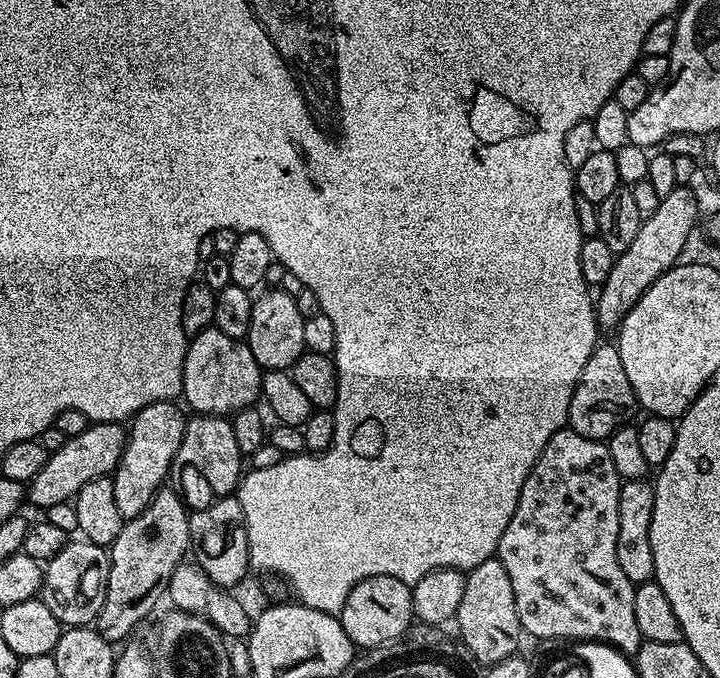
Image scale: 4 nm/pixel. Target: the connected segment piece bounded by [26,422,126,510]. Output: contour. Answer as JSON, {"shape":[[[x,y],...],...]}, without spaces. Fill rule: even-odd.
{"shape":[[[92,422],[82,434],[69,436],[66,446],[51,453],[46,466],[42,466],[42,470],[38,470],[38,474],[27,485],[27,503],[40,510],[66,504],[78,494],[78,490],[82,490],[82,486],[86,486],[86,482],[111,476],[124,453],[125,439],[126,428],[120,422]]]}

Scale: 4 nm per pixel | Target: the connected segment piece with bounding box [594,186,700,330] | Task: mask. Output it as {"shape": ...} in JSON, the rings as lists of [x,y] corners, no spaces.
{"shape":[[[677,186],[670,190],[670,194],[661,196],[658,210],[641,219],[634,242],[630,242],[630,246],[626,246],[626,250],[617,255],[614,270],[610,270],[610,278],[606,278],[606,282],[599,285],[598,295],[594,300],[596,323],[601,329],[619,329],[620,324],[638,302],[638,298],[646,294],[649,286],[659,276],[681,263],[683,256],[680,255],[683,254],[684,247],[687,246],[688,239],[700,220],[700,204],[692,190],[688,186]]]}

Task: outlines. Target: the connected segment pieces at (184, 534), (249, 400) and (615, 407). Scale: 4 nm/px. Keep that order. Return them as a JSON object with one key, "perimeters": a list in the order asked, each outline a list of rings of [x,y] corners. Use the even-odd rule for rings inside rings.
{"perimeters":[[[[165,486],[142,514],[124,521],[123,530],[110,545],[106,602],[98,621],[98,630],[106,639],[127,641],[131,637],[128,635],[155,610],[156,603],[165,599],[174,570],[190,552],[192,531],[188,525],[189,515],[189,509],[184,509],[179,494],[171,486]]],[[[214,326],[207,328],[188,342],[182,370],[183,403],[189,409],[192,407],[191,411],[196,414],[227,417],[243,408],[253,407],[261,399],[261,375],[260,364],[254,354],[250,354],[244,340],[230,338]]],[[[597,343],[596,349],[590,354],[590,362],[586,362],[578,377],[578,386],[574,386],[567,427],[591,440],[607,441],[609,436],[631,421],[628,419],[635,412],[638,412],[638,405],[634,386],[630,386],[630,378],[626,378],[626,366],[622,366],[619,347],[615,343]]]]}

